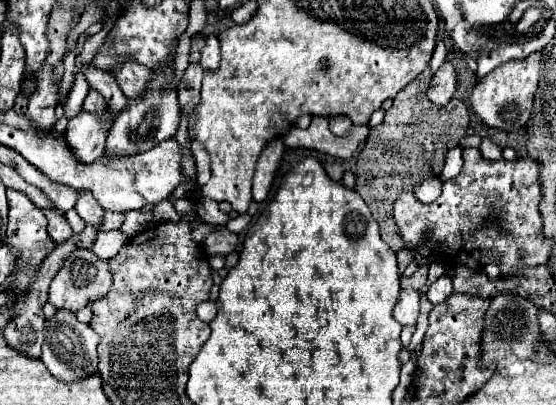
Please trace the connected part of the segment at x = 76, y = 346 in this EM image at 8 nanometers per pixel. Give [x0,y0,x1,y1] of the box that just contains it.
[42,312,100,384]

